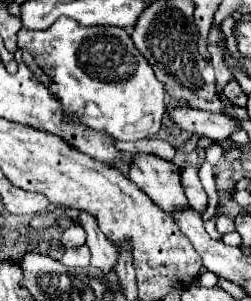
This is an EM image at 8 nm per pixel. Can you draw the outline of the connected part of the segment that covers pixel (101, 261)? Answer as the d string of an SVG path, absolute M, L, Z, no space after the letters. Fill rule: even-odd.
M80 212L80 226L88 234L86 244L92 252L92 266L102 270L102 272L114 270L116 264L118 264L118 252L116 252L114 244L110 240L106 240L106 236L100 232L94 216L90 216L88 212Z

